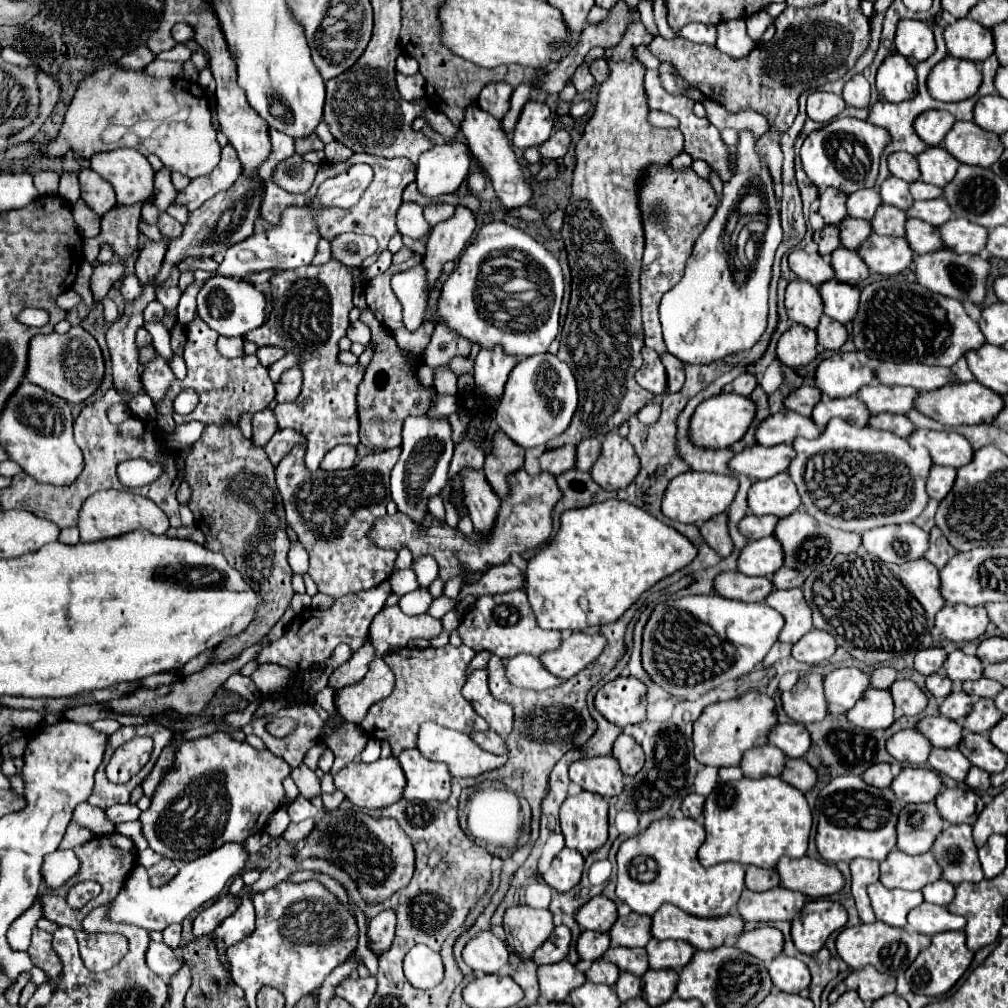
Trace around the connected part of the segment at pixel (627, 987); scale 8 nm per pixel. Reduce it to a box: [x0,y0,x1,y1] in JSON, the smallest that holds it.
[614,972,642,1002]

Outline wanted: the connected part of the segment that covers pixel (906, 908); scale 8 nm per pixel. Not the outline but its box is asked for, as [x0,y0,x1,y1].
[868,882,924,928]

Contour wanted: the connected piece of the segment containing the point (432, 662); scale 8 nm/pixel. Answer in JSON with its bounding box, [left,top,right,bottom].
[360,644,490,756]

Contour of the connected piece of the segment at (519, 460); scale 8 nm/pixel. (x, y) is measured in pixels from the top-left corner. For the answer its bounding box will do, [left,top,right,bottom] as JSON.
[484,432,524,500]

